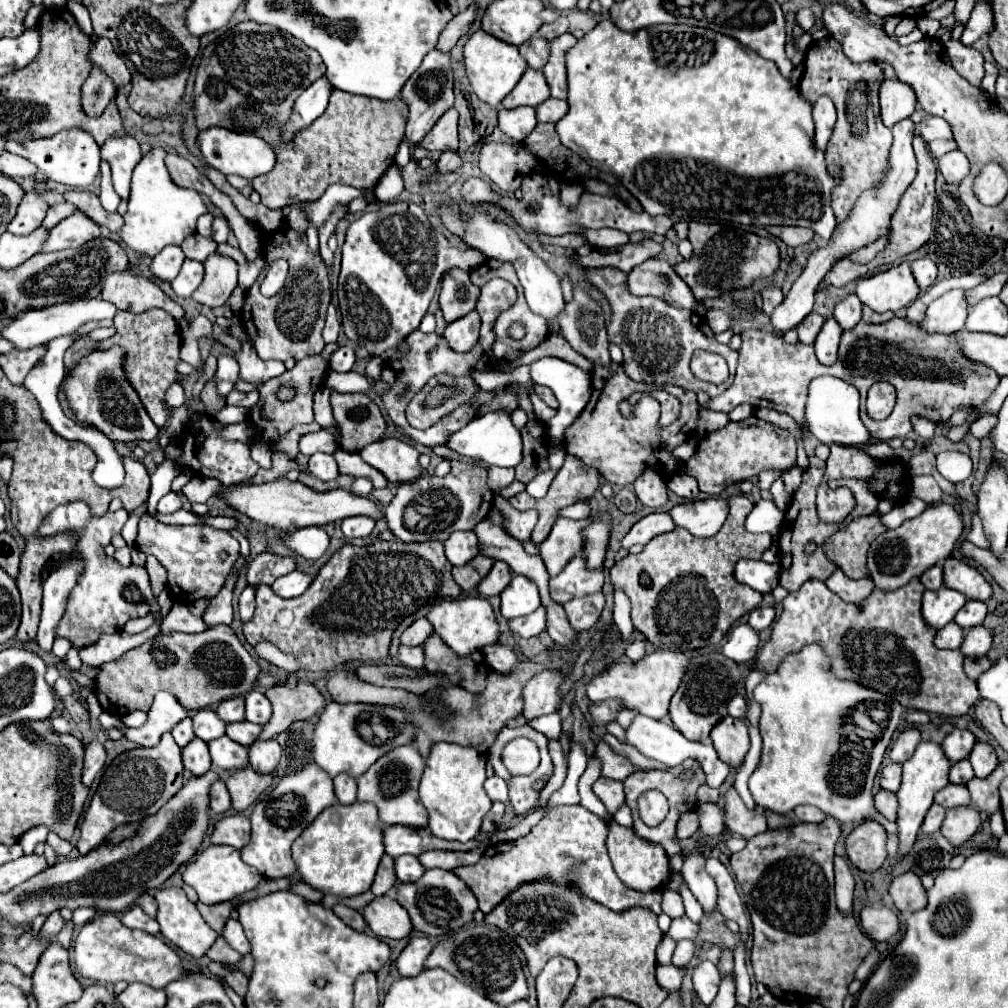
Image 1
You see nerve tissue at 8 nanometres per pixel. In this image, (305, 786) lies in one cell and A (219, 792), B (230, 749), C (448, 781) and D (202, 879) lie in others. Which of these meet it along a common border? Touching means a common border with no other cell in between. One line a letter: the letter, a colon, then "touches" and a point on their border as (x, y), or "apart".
A: apart
B: apart
C: apart
D: touches (250, 865)

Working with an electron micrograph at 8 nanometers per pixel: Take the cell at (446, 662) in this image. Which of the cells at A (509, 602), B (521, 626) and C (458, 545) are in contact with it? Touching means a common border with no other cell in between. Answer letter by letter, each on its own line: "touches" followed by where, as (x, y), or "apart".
A: apart
B: apart
C: apart

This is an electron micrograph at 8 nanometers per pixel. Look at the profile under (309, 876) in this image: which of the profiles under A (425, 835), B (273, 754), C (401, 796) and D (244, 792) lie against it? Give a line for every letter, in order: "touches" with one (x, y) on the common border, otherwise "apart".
A: touches (382, 839)
B: apart
C: touches (368, 802)
D: apart

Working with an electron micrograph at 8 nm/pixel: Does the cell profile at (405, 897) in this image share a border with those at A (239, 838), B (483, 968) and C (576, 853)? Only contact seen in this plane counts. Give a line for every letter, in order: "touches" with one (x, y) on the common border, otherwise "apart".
A: apart
B: touches (459, 930)
C: touches (467, 887)

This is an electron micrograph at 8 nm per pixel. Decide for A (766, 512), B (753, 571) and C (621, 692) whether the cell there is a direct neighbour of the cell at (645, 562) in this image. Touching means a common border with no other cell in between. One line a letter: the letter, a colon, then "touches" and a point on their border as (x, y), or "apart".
A: touches (751, 532)
B: touches (746, 583)
C: touches (673, 649)

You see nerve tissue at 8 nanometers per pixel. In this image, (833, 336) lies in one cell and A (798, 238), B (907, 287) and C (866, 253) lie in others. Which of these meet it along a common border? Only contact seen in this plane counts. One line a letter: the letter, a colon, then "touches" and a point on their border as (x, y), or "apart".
A: apart
B: apart
C: apart

